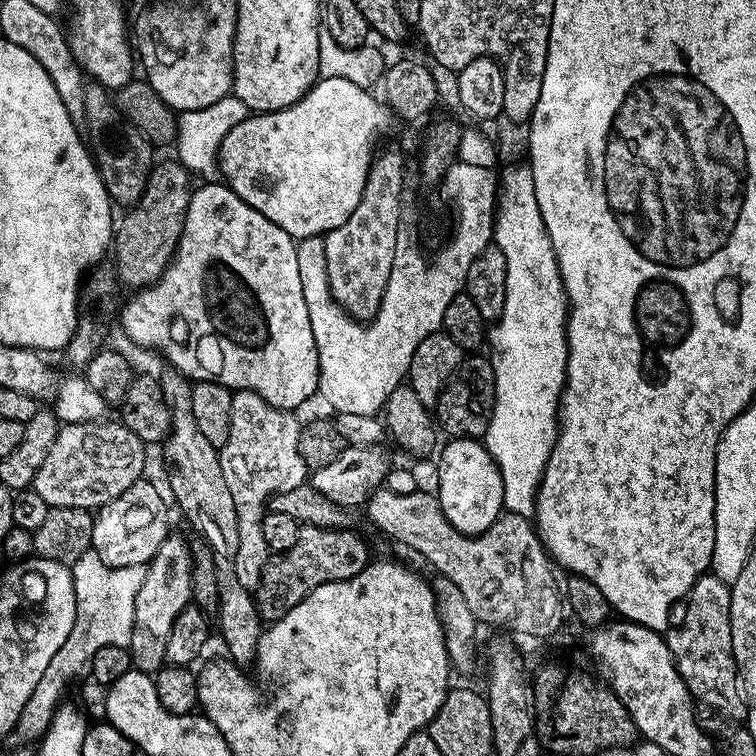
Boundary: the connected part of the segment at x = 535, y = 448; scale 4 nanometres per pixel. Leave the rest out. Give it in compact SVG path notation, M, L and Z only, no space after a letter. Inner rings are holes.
M512 162L505 168L508 169L498 176L494 244L502 250L502 254L506 254L506 306L486 336L487 343L492 343L490 359L494 366L494 406L482 443L502 474L505 509L532 518L536 515L536 490L540 487L544 467L560 432L560 396L564 393L564 371L568 361L566 329L569 307L556 255L538 210L531 163Z

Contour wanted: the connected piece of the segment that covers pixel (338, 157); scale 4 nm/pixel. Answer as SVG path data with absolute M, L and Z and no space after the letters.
M320 78L308 89L308 92L301 100L294 102L294 106L283 108L277 112L247 115L244 120L238 122L226 134L221 142L219 175L222 177L223 183L232 188L234 194L238 194L238 198L242 198L242 202L246 202L246 206L254 206L254 210L258 210L258 214L270 218L270 222L274 222L274 226L282 226L282 230L286 230L286 234L290 234L297 241L302 241L307 236L323 237L330 230L342 226L342 222L346 222L350 218L350 214L354 214L354 210L364 193L368 171L374 159L372 147L376 144L376 132L384 132L394 123L391 108L384 103L383 99L376 97L375 100L371 96L372 94L369 89L362 86L354 86L354 82L349 82L346 78Z

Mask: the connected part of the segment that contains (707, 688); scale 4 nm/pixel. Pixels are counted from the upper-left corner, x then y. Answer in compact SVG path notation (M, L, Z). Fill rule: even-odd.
M705 574L694 582L688 591L684 608L684 625L680 637L671 641L676 668L682 674L686 686L692 691L693 701L709 704L728 716L743 717L746 704L738 687L738 669L732 653L730 634L730 602L732 589L716 576Z

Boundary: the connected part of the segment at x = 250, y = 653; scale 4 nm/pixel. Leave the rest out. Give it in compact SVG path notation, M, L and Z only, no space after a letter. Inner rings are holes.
M165 367L164 373L159 373L158 379L160 389L166 398L168 407L168 419L170 427L168 438L163 441L164 460L168 463L168 484L172 487L172 496L176 499L176 504L180 507L182 515L188 519L190 527L196 531L195 535L204 540L210 546L214 554L214 570L218 578L218 602L219 610L215 614L215 619L220 622L220 636L224 639L224 648L233 664L237 666L251 665L256 658L256 647L260 641L262 631L262 617L257 601L253 593L246 586L238 582L238 557L240 554L240 531L238 530L238 514L234 506L234 498L230 498L230 490L226 486L226 478L222 478L220 469L220 453L214 446L210 446L210 441L194 426L194 414L190 410L190 394L192 384L187 376L177 372L175 368Z

